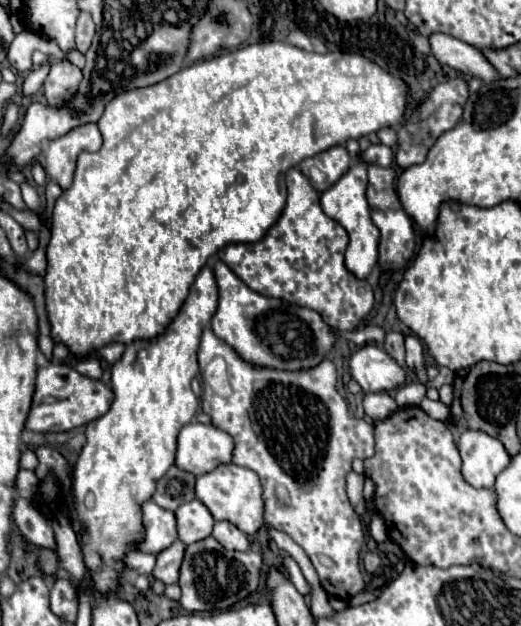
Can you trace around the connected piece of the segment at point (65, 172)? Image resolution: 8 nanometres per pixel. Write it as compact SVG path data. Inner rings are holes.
M81 125L67 135L49 141L45 153L45 173L49 179L59 183L61 189L69 189L73 181L75 161L81 151L97 151L101 149L101 133L97 125Z

